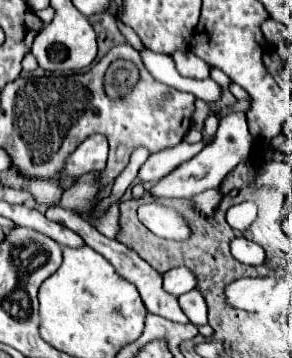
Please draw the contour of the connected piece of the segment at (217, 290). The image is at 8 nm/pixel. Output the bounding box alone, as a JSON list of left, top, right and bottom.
[117,160,269,340]

